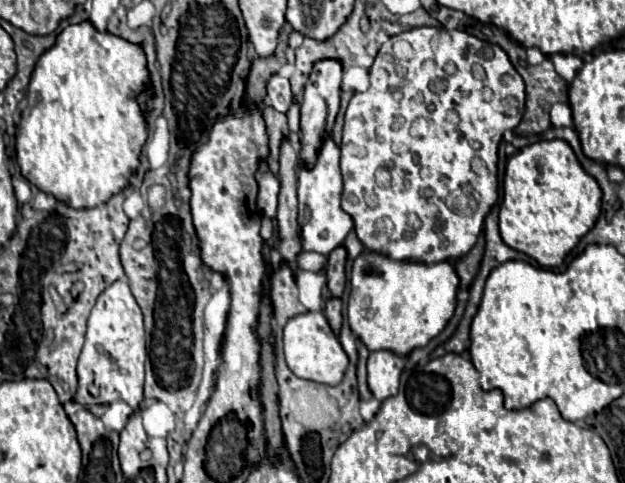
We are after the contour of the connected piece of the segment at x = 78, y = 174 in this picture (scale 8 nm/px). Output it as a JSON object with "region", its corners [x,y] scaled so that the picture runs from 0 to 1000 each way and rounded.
{"region":[[[141,43],[106,56],[90,77],[86,97],[61,122],[42,184],[45,222],[35,234],[26,280],[26,321],[35,366],[118,433],[157,429],[192,400],[224,342],[224,313],[237,284],[237,259],[218,213],[218,197],[230,188],[234,176],[234,118],[221,93],[208,93],[176,68],[157,68]]]}

